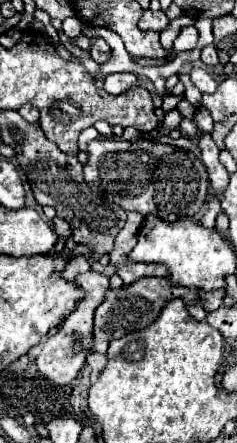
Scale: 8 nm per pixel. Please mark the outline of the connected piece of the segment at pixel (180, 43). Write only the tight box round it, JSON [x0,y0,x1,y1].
[174,26,198,52]

